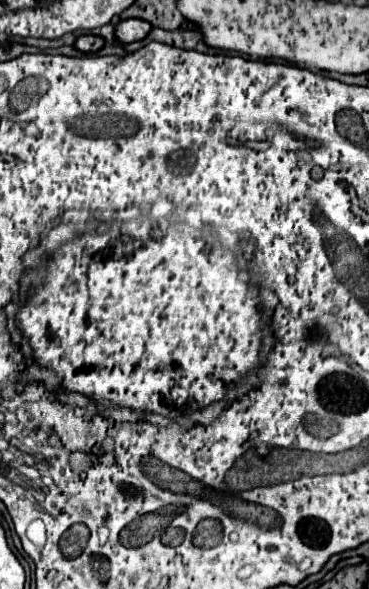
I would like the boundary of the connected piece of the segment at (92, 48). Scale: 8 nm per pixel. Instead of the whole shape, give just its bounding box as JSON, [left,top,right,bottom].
[76,35,104,53]

